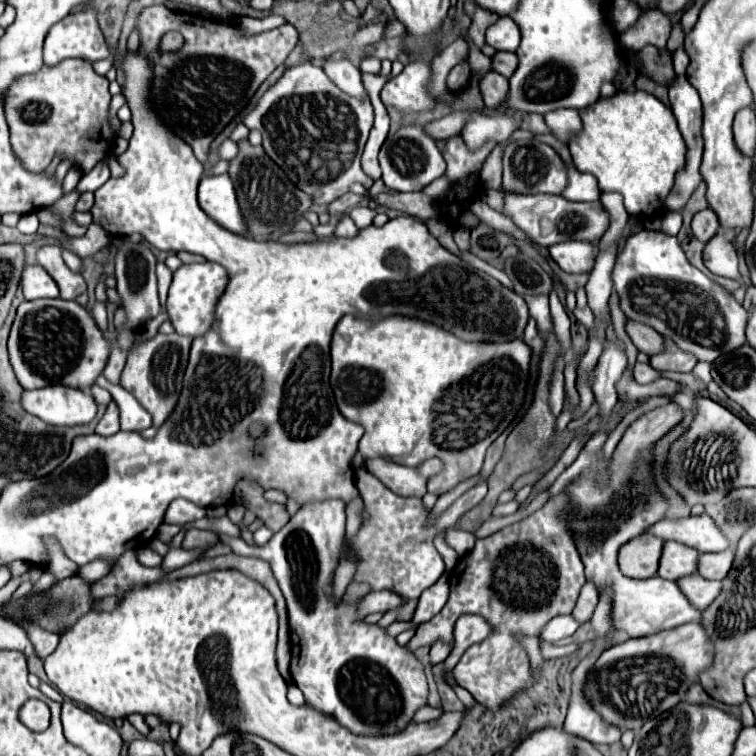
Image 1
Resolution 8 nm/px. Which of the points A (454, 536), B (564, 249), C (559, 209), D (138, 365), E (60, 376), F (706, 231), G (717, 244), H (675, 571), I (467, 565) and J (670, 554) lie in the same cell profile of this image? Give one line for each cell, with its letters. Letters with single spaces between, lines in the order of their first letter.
A
B
C
D
E
F
G
H J
I

